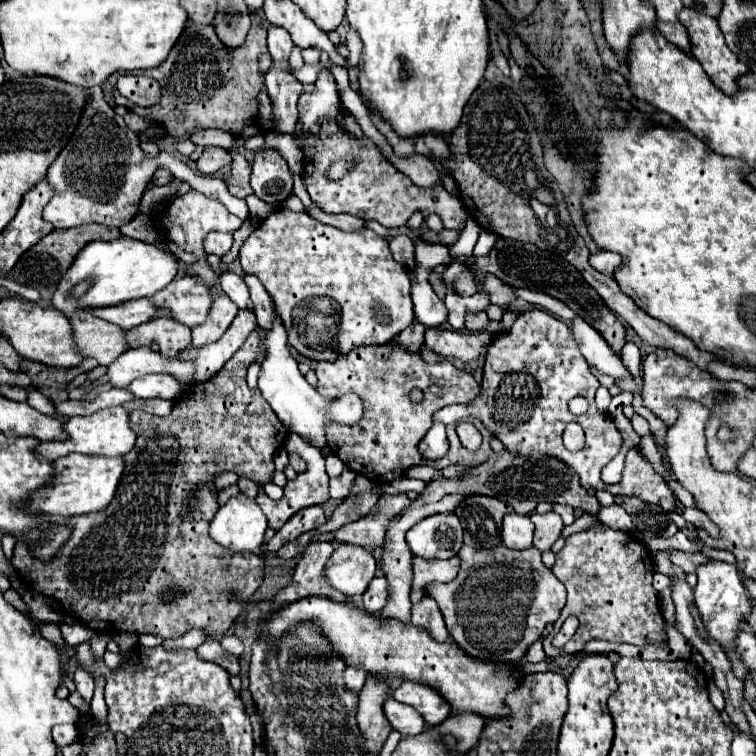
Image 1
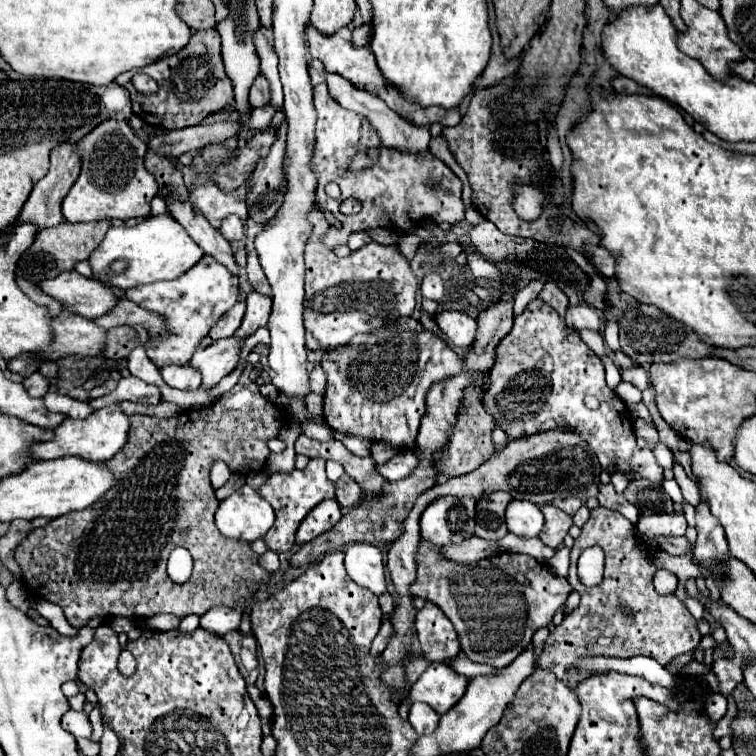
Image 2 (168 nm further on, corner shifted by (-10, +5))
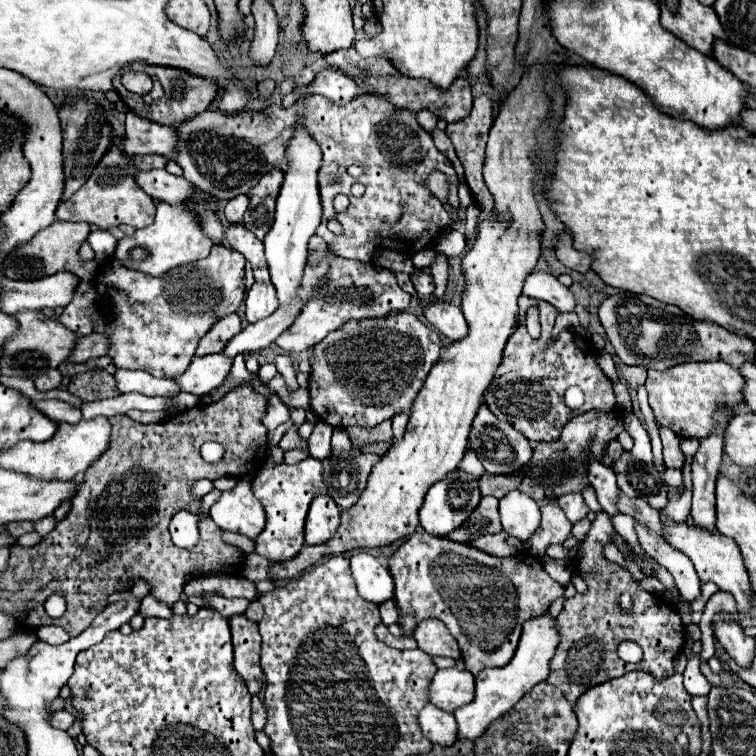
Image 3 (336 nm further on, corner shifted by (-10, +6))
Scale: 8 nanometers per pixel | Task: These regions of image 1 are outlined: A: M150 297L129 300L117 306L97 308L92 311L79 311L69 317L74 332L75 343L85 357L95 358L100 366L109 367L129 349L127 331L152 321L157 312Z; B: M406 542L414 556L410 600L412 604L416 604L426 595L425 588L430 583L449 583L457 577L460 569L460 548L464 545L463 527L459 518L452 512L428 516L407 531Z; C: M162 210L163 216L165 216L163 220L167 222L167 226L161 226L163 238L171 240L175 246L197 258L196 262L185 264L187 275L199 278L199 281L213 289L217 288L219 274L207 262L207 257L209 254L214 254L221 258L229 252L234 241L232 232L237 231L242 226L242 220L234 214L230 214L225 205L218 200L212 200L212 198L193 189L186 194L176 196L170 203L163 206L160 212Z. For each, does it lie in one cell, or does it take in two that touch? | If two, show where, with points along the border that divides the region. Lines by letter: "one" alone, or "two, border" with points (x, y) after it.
A: two, border (92, 311), (94, 315), (115, 323), (126, 331)
B: two, border (458, 555), (455, 554), (446, 559), (414, 557)
C: two, border (231, 233), (211, 231), (202, 242), (203, 251), (207, 255)

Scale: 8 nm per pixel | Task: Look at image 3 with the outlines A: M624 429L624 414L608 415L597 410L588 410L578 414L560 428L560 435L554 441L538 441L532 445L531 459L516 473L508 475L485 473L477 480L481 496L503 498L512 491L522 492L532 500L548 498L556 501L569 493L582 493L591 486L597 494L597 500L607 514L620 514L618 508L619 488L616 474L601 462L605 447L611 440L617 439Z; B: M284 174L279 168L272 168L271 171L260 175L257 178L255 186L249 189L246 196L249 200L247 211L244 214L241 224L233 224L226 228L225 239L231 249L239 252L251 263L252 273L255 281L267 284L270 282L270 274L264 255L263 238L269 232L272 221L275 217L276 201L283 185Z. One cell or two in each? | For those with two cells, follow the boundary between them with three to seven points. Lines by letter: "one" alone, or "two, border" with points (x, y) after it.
A: two, border (600, 461), (593, 458), (589, 460), (587, 470), (591, 485)
B: two, border (242, 222), (245, 227), (262, 240)

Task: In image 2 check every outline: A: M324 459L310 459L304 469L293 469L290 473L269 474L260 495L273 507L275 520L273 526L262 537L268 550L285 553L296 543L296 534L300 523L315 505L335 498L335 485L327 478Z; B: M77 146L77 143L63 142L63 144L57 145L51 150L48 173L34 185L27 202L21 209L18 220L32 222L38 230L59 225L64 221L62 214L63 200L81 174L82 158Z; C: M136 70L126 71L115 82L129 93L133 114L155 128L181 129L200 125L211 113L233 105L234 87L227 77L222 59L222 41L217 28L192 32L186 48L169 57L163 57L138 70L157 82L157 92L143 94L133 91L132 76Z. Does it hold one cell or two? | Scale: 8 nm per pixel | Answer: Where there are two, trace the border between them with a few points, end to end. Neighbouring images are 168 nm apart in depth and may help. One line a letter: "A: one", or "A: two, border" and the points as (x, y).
A: one
B: one
C: one

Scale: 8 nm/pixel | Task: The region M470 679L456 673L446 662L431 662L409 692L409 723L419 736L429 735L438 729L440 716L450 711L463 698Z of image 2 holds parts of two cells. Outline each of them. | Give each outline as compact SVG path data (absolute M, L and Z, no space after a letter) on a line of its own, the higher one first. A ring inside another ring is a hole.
M431 662L431 665L428 665L427 669L423 672L421 677L415 681L414 685L411 687L409 692L408 701L426 703L438 715L442 716L447 711L450 711L458 701L463 698L465 691L468 687L470 679L456 673L451 669L451 666L446 662Z
M412 702L408 714L409 723L419 736L429 735L438 729L440 715L426 703Z

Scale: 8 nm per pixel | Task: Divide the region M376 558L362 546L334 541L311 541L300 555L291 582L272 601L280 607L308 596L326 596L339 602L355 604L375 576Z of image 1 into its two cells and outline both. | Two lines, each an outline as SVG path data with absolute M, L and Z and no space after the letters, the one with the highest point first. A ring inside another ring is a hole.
M311 541L297 561L291 582L274 596L272 606L280 607L308 596L326 596L355 604L355 599L334 590L324 577L325 564L333 554L334 545L334 541Z
M335 542L332 556L327 560L323 571L325 579L334 590L351 599L361 599L375 576L376 558L362 546Z

